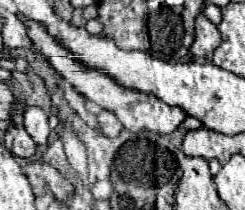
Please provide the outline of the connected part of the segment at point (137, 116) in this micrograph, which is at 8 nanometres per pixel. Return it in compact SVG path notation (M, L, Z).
M28 22L26 24L28 34L34 42L34 46L48 58L48 62L52 62L52 66L56 68L56 72L78 92L84 94L88 100L100 104L104 110L110 110L118 116L118 120L124 124L126 130L130 132L156 132L156 134L170 134L174 132L182 120L186 118L186 114L180 108L170 108L168 104L162 104L162 100L158 100L154 94L144 94L144 92L134 92L134 90L126 90L122 86L118 86L114 80L110 80L110 76L98 72L98 70L86 70L82 64L78 64L70 52L66 52L66 48L62 48L38 22Z

